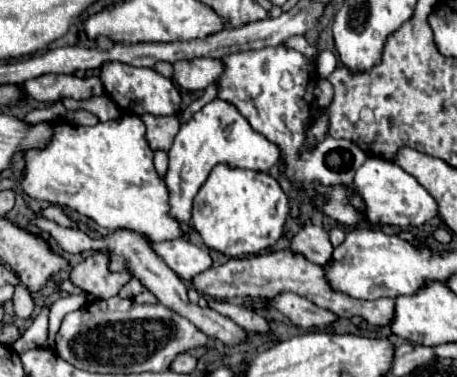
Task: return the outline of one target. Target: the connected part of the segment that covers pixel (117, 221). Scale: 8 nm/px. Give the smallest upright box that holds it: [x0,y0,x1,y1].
[22,115,194,241]

